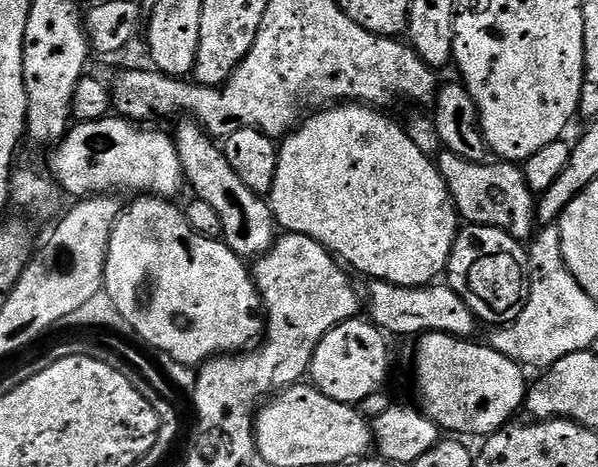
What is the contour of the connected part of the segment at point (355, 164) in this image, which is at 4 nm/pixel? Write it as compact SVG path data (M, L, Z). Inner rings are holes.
M347 101L341 105L331 105L303 118L300 126L281 140L276 165L276 181L268 196L270 211L274 215L275 224L283 232L312 237L331 255L341 260L347 268L355 272L358 270L362 275L371 275L369 277L371 280L393 283L395 287L429 287L443 278L449 255L452 253L453 242L456 241L460 228L460 216L454 204L450 202L450 190L444 177L438 172L437 162L431 156L420 153L416 145L412 145L412 137L408 137L405 126L401 122L398 124L396 120L389 119L386 115L389 114L369 105Z

